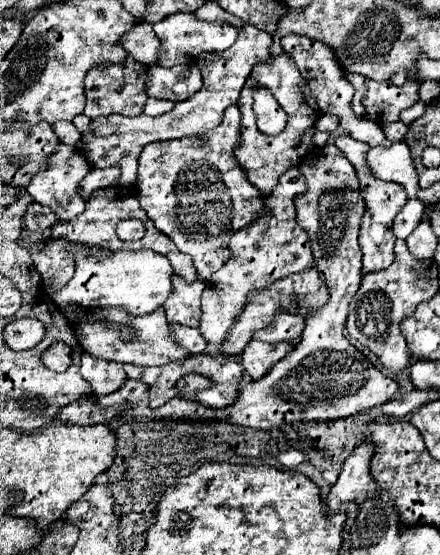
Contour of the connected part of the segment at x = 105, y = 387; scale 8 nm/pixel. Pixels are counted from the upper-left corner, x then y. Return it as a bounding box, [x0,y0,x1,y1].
[81,350,127,396]

